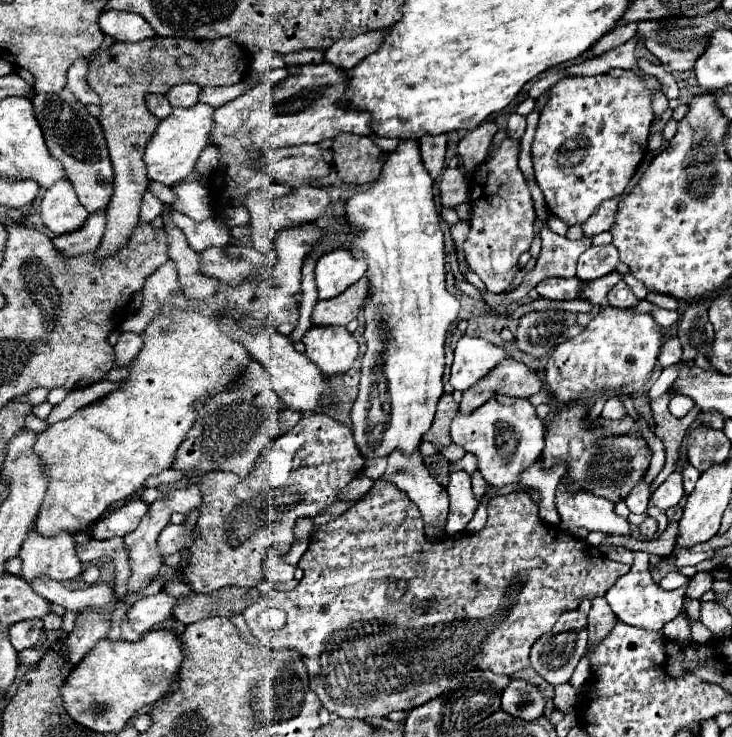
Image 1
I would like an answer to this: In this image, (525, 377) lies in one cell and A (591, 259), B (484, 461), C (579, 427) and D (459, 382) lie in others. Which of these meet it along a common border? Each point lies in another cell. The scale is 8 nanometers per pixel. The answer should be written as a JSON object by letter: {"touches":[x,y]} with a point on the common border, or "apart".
{"A":"apart","B":{"touches":[477,408]},"C":"apart","D":{"touches":[485,375]}}

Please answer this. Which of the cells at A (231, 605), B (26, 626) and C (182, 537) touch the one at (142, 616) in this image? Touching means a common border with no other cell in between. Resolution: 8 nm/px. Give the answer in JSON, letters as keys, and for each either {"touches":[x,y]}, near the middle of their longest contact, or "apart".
{"A":{"touches":[174,607]},"B":"apart","C":"apart"}

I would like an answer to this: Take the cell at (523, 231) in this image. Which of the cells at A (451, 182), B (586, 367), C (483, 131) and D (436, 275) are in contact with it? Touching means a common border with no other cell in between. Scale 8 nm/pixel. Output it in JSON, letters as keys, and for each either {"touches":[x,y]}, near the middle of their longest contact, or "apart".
{"A":{"touches":[470,190]},"B":"apart","C":{"touches":[481,162]},"D":"apart"}

